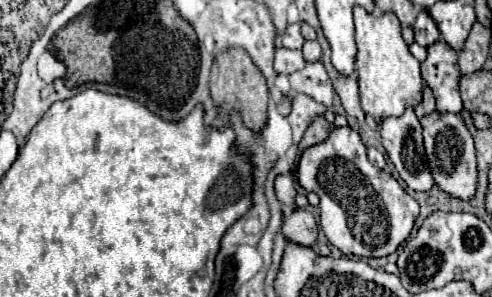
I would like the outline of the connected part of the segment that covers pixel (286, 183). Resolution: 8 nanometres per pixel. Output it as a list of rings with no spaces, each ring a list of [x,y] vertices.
[[[282,173],[276,177],[274,181],[274,189],[276,189],[276,197],[280,203],[284,203],[286,207],[294,209],[296,203],[294,203],[294,197],[296,197],[296,189],[294,189],[294,175],[290,173]]]

